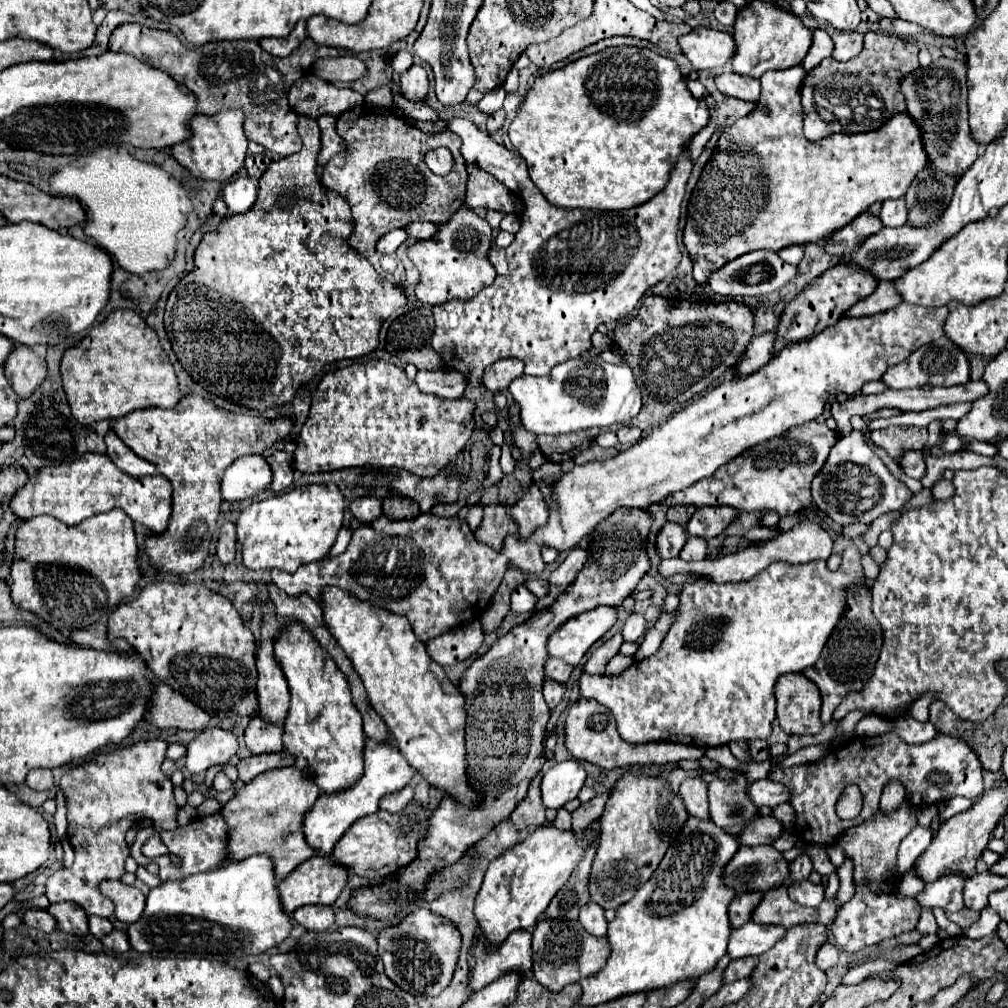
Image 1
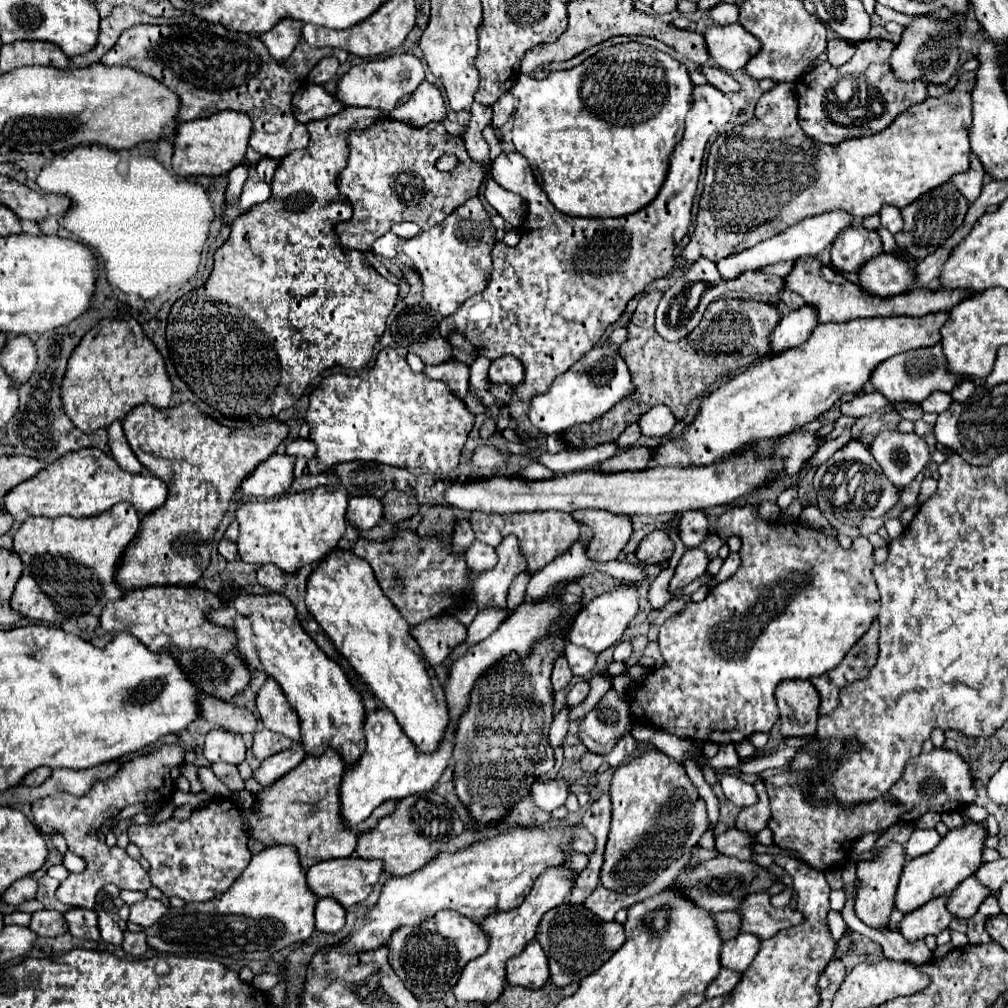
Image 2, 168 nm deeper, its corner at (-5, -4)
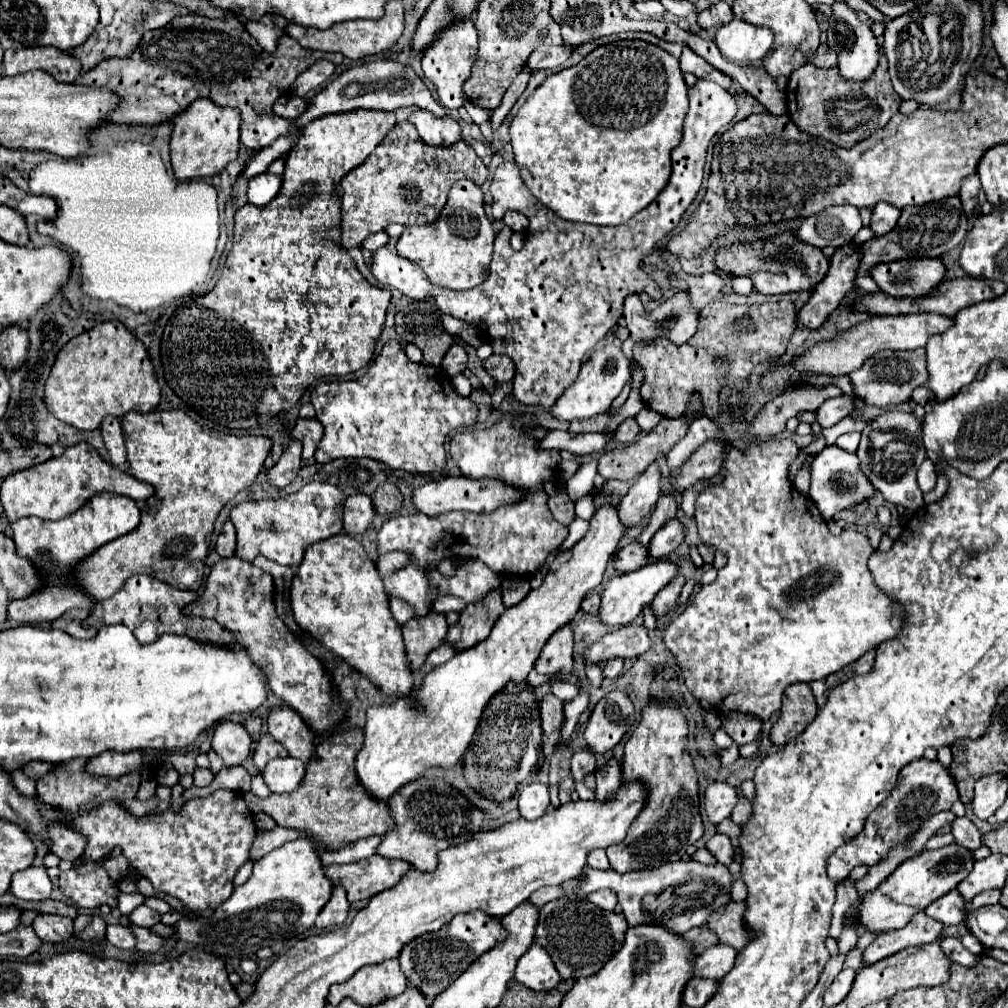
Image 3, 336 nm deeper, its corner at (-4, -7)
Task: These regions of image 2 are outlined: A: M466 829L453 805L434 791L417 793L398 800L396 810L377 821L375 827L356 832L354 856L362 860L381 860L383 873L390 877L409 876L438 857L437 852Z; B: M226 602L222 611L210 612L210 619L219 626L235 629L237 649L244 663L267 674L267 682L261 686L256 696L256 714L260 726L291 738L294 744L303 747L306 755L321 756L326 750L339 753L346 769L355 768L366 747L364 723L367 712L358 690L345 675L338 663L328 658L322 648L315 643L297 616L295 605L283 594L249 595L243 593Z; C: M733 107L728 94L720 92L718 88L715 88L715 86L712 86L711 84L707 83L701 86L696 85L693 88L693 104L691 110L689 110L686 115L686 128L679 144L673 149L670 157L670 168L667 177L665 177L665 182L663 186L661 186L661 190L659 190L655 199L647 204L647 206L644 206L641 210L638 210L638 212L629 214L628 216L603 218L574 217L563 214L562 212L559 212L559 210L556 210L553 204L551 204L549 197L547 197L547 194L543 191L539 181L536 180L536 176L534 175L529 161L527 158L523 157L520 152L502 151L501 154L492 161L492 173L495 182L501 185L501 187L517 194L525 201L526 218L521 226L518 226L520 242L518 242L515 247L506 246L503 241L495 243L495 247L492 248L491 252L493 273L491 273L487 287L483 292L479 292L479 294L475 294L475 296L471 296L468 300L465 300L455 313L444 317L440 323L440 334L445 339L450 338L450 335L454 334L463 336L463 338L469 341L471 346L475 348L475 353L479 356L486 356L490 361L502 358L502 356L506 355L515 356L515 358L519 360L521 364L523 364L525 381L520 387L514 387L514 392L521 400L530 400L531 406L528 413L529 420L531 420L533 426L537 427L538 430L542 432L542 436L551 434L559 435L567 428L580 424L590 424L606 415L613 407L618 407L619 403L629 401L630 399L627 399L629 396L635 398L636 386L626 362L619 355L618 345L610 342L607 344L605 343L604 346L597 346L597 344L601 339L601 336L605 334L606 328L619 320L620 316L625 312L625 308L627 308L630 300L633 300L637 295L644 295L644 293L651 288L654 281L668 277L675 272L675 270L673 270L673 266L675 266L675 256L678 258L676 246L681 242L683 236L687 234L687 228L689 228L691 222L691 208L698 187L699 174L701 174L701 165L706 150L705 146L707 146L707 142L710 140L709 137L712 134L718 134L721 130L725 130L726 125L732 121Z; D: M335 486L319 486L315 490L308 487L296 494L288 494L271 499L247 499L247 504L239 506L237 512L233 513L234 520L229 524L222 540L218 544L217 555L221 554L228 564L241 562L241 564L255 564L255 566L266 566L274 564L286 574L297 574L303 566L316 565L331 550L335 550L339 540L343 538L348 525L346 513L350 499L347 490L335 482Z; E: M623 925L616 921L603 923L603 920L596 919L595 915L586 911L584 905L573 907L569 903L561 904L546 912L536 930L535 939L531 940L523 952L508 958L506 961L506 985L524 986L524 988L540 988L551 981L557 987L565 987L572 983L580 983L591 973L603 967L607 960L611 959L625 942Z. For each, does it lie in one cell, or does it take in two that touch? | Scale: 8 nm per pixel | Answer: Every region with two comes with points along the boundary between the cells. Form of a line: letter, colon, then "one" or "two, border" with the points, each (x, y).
A: one
B: two, border (268, 677), (271, 676), (274, 679), (290, 705), (296, 711), (299, 724), (299, 744)
C: two, border (596, 345), (570, 368), (560, 373), (545, 391), (537, 392), (529, 399)
D: two, border (234, 520), (238, 525), (236, 552), (239, 559)
E: two, border (536, 938), (547, 961), (549, 980)

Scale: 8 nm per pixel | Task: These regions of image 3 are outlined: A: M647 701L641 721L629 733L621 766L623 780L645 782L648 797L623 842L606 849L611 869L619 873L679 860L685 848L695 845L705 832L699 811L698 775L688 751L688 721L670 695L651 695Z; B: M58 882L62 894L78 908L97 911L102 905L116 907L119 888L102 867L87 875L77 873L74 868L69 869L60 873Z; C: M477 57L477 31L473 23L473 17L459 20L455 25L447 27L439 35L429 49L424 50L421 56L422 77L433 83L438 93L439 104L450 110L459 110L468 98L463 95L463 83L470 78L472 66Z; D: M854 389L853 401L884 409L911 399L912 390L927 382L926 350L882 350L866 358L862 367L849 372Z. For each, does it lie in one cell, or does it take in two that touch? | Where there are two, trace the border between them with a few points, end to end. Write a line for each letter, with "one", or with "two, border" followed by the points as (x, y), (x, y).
A: one
B: one
C: one
D: one

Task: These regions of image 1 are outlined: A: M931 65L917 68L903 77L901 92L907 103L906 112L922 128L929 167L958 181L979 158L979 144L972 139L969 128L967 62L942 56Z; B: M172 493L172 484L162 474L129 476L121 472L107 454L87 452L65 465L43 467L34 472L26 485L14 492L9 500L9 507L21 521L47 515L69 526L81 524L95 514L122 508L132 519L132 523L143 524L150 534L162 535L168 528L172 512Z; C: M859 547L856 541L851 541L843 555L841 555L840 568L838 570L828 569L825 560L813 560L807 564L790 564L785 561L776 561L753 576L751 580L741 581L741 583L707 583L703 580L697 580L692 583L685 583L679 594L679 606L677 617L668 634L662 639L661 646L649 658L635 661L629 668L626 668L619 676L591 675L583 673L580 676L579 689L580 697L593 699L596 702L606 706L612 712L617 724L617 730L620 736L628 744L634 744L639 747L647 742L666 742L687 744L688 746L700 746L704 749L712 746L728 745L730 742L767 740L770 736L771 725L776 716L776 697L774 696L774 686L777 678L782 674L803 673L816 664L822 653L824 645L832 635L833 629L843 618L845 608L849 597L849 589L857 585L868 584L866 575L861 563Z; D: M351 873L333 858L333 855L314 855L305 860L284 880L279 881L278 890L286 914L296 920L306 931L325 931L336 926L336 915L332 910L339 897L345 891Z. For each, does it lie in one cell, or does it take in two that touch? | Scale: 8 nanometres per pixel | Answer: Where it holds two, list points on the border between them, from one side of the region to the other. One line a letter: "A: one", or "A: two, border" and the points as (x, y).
A: one
B: one
C: one
D: two, border (330, 906), (320, 903), (301, 905), (291, 915)

